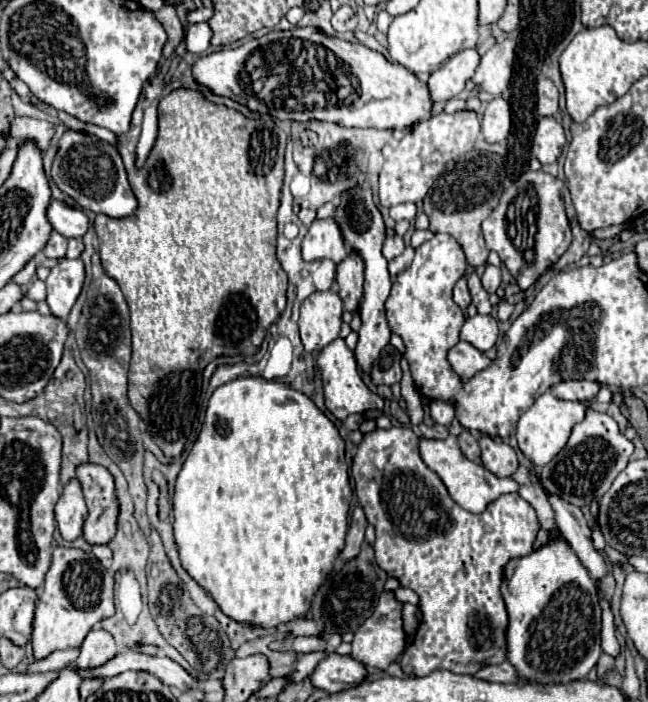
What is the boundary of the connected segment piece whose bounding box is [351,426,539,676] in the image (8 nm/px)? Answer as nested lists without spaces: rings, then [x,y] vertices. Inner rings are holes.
[[[393,426],[389,430],[377,428],[375,432],[365,434],[353,458],[351,476],[355,480],[355,494],[367,522],[373,524],[377,532],[373,546],[377,566],[397,578],[401,586],[415,590],[421,600],[419,610],[423,612],[423,622],[413,642],[403,652],[403,672],[407,676],[427,676],[435,668],[447,668],[457,674],[475,674],[499,650],[503,662],[507,610],[499,586],[507,562],[533,552],[533,538],[539,532],[539,520],[533,506],[529,506],[529,502],[525,502],[519,494],[505,494],[497,498],[497,502],[489,504],[483,514],[463,510],[453,502],[439,476],[425,466],[419,456],[419,438],[405,426]]]

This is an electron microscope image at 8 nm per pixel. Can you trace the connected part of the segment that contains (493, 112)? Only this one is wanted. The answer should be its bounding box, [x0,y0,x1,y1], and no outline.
[481,98,511,144]

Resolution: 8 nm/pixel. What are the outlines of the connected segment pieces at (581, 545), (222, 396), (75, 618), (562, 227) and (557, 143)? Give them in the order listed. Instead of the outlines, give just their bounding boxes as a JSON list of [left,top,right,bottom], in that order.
[[547,494,607,580],[173,378,351,628],[31,546,113,658],[483,172,571,292],[533,118,565,164]]

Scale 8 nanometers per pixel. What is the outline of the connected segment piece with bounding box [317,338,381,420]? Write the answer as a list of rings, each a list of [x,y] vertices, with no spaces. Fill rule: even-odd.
[[[343,338],[333,340],[329,346],[325,346],[319,352],[317,366],[321,370],[321,380],[323,380],[323,390],[325,390],[325,406],[333,412],[335,418],[345,420],[349,414],[363,414],[367,410],[379,410],[381,408],[379,396],[373,394],[365,386],[365,382],[359,374],[357,362],[355,362],[355,354],[347,348]]]

